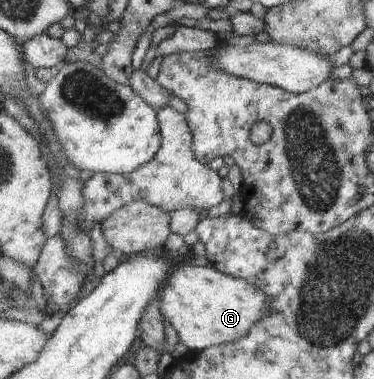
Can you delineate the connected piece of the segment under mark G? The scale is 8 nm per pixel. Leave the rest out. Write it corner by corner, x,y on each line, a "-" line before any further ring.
177,262
159,297
163,318
177,331
179,342
189,351
196,352
240,342
258,322
262,322
262,318
266,318
266,314
270,314
270,310
274,310
270,296
262,288
242,278
224,274
212,265
194,267

